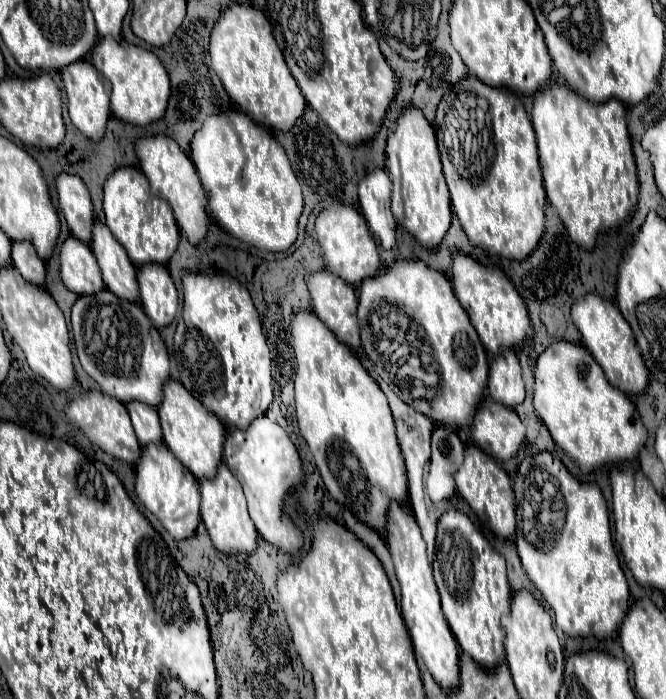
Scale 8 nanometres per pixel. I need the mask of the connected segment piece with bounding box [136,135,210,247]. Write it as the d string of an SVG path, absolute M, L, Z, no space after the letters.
M156 135L156 137L140 139L136 143L136 153L140 157L142 171L144 171L144 175L150 181L152 193L160 195L160 199L166 199L170 203L180 231L196 247L208 235L210 215L208 215L208 193L206 193L206 189L200 183L200 177L198 177L196 169L194 169L194 163L176 145L176 141L166 137L166 135Z

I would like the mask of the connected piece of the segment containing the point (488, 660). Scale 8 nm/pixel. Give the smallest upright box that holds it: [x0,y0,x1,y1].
[432,509,512,669]

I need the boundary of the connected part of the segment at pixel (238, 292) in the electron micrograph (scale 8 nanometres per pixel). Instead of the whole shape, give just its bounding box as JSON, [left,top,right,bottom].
[174,273,272,429]

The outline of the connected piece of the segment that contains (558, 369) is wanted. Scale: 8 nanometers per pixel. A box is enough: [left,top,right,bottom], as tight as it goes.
[534,341,648,473]

